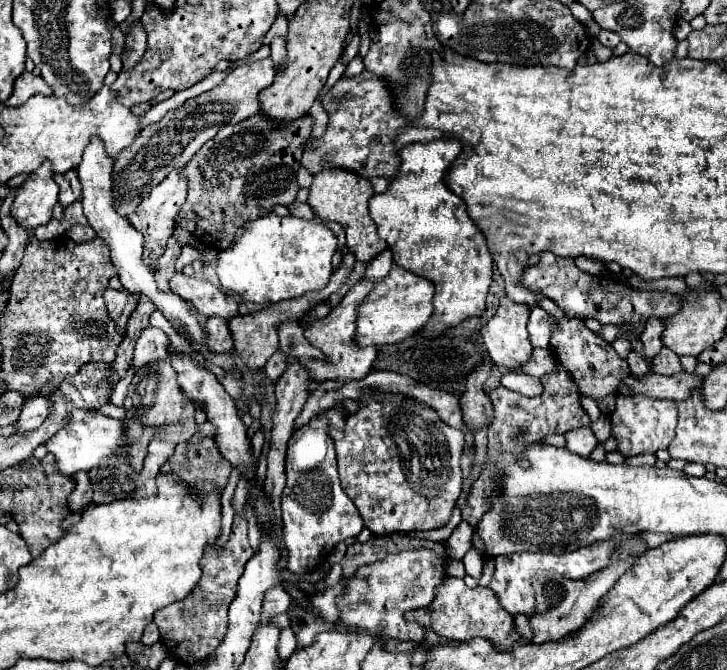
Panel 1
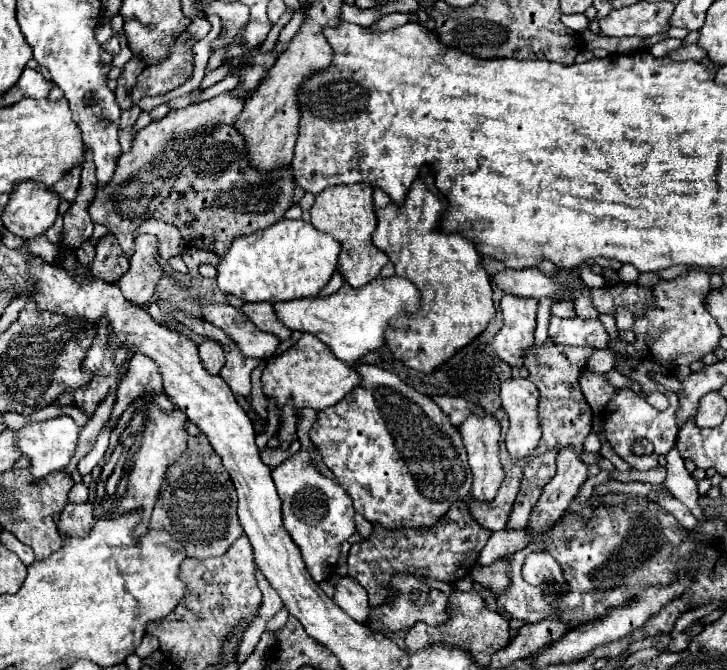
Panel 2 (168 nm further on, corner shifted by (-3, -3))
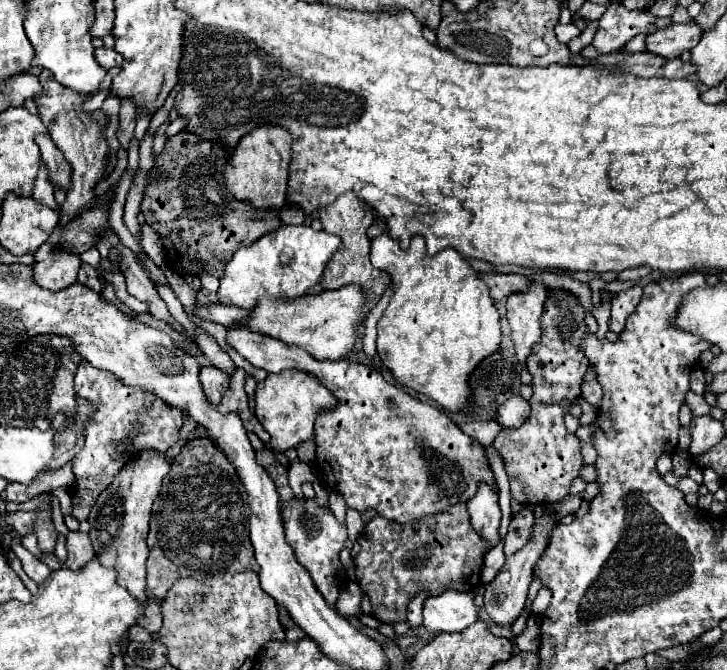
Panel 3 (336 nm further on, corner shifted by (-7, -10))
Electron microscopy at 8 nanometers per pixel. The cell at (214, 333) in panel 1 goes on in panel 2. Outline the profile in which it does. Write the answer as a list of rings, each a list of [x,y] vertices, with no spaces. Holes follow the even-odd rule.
[[[206,338],[204,344],[200,344],[200,356],[202,356],[204,368],[208,368],[208,372],[212,374],[218,374],[220,368],[224,366],[224,350],[212,338]]]

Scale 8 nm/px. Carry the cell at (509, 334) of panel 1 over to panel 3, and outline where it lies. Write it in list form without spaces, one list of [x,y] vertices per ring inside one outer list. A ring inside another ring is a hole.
[[[532,281],[528,291],[514,293],[506,299],[506,309],[508,309],[506,315],[508,315],[508,323],[512,327],[512,341],[514,341],[516,355],[522,361],[522,365],[524,365],[526,357],[530,355],[532,345],[540,341],[540,317],[544,311],[544,301],[546,301],[546,287],[540,281]]]

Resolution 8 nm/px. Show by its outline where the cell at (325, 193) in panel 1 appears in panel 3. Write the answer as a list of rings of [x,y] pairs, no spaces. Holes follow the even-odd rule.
[[[340,195],[334,203],[320,209],[320,221],[324,225],[324,231],[334,233],[342,239],[340,247],[330,257],[330,261],[322,273],[322,279],[320,279],[322,289],[340,289],[340,287],[350,285],[350,283],[360,285],[360,289],[364,289],[364,293],[368,295],[368,303],[364,305],[362,313],[368,315],[370,309],[380,301],[386,287],[390,285],[388,275],[384,275],[384,271],[376,271],[370,263],[370,241],[366,237],[366,229],[374,223],[372,209],[368,209],[368,205],[360,203],[354,195]]]

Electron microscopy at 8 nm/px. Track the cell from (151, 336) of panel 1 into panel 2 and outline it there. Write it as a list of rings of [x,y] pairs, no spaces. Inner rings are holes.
[[[134,354],[130,360],[130,366],[128,366],[128,372],[124,374],[124,378],[118,386],[112,418],[106,422],[106,426],[116,426],[124,408],[136,396],[142,396],[144,392],[160,392],[160,386],[162,386],[162,376],[160,376],[158,364],[148,356]]]

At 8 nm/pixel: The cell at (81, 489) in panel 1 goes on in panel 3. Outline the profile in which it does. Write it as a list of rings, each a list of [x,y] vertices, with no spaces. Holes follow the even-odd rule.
[[[80,531],[78,533],[68,533],[66,549],[68,549],[68,559],[66,559],[64,567],[72,569],[72,571],[82,569],[94,557],[90,537],[86,533],[80,533]]]

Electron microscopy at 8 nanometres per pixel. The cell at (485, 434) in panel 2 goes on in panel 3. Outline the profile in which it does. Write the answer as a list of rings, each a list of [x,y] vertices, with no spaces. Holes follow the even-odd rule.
[[[484,483],[480,485],[478,493],[466,503],[466,509],[470,513],[470,525],[488,543],[488,551],[496,547],[500,541],[498,527],[502,519],[498,507],[498,493]]]

